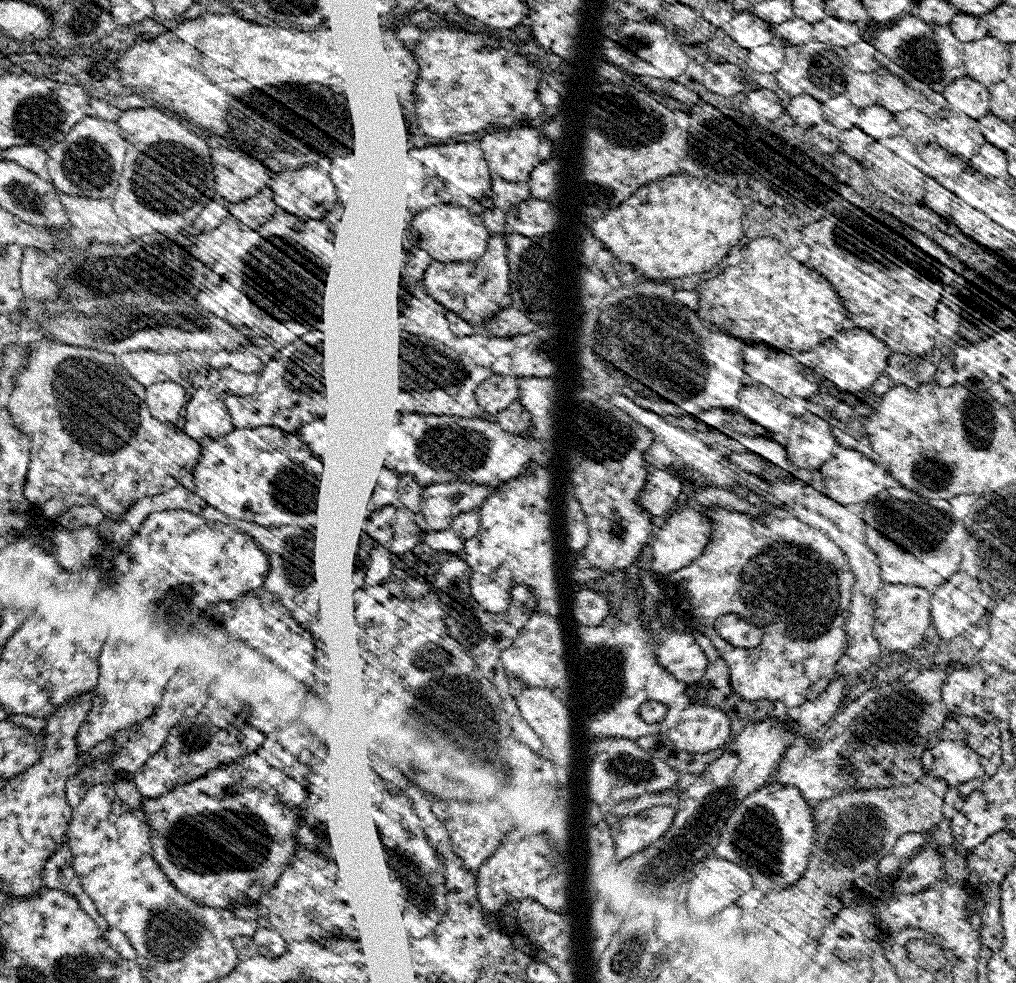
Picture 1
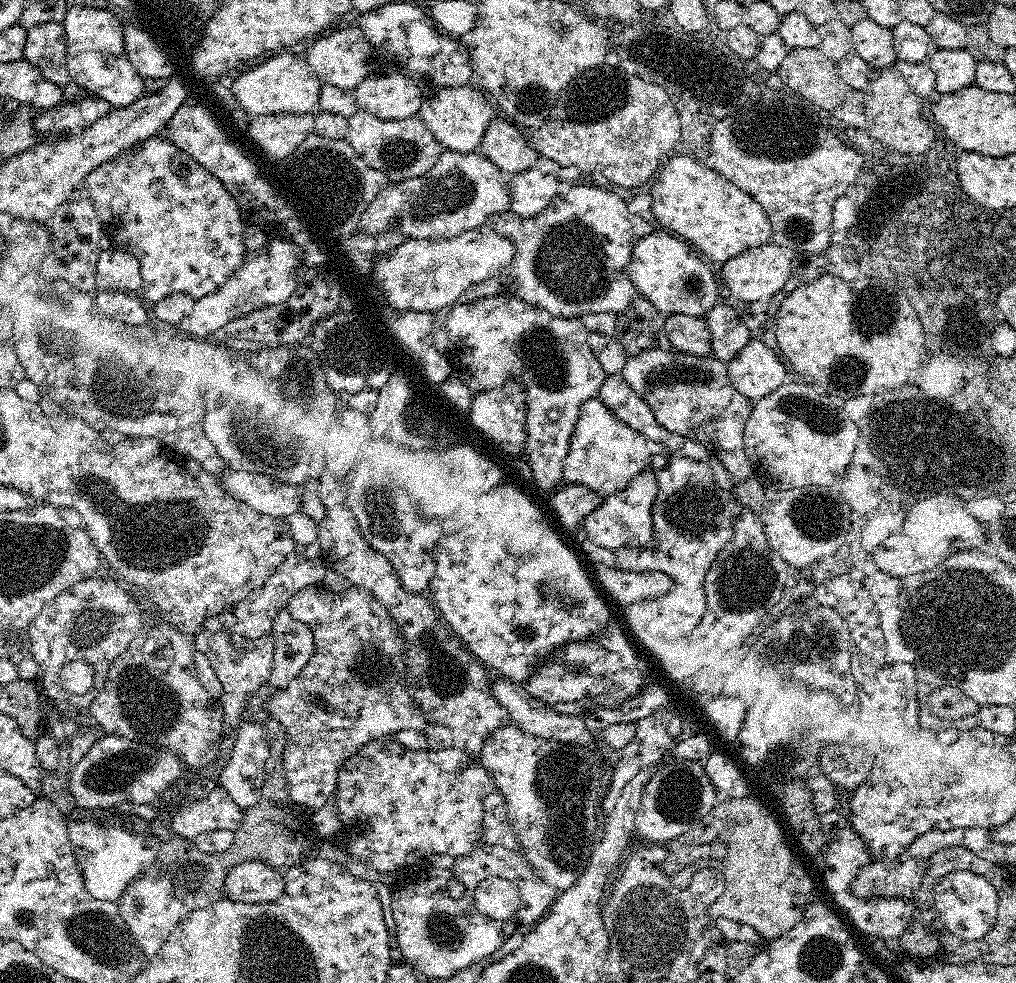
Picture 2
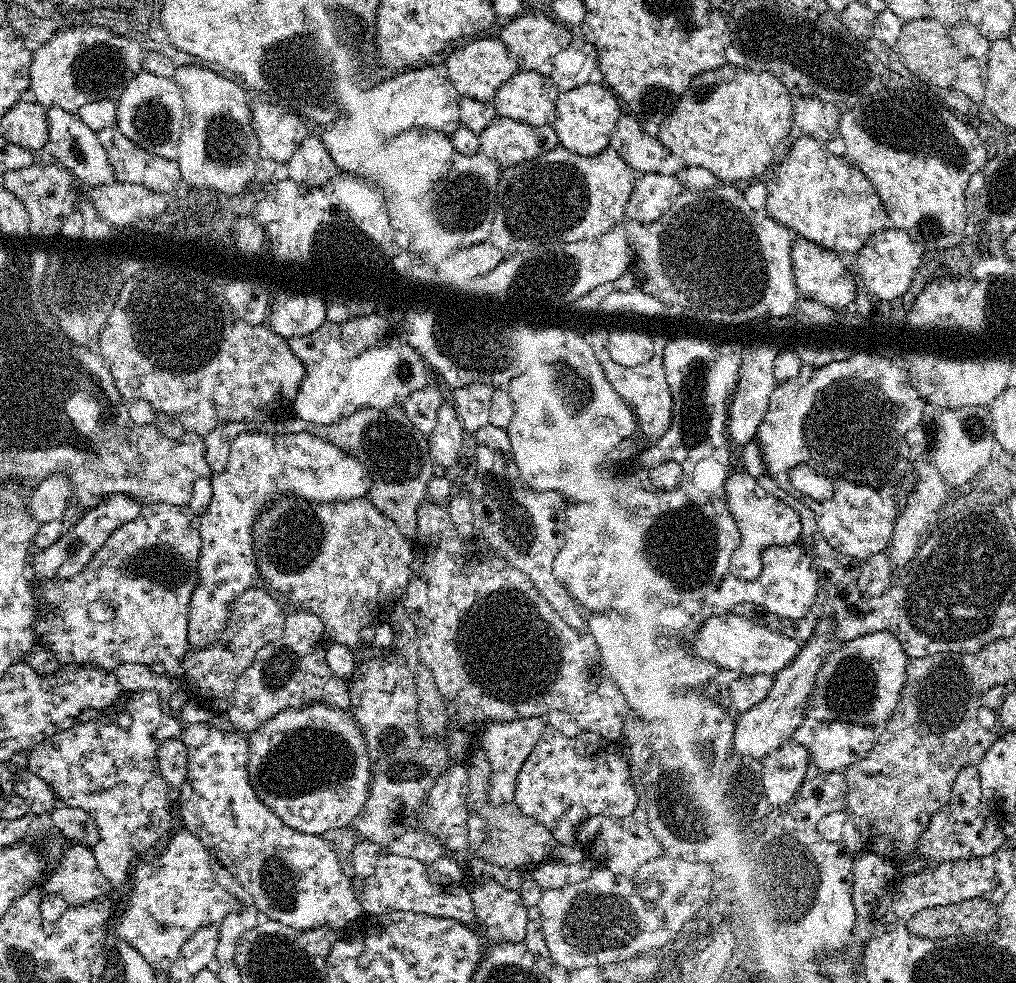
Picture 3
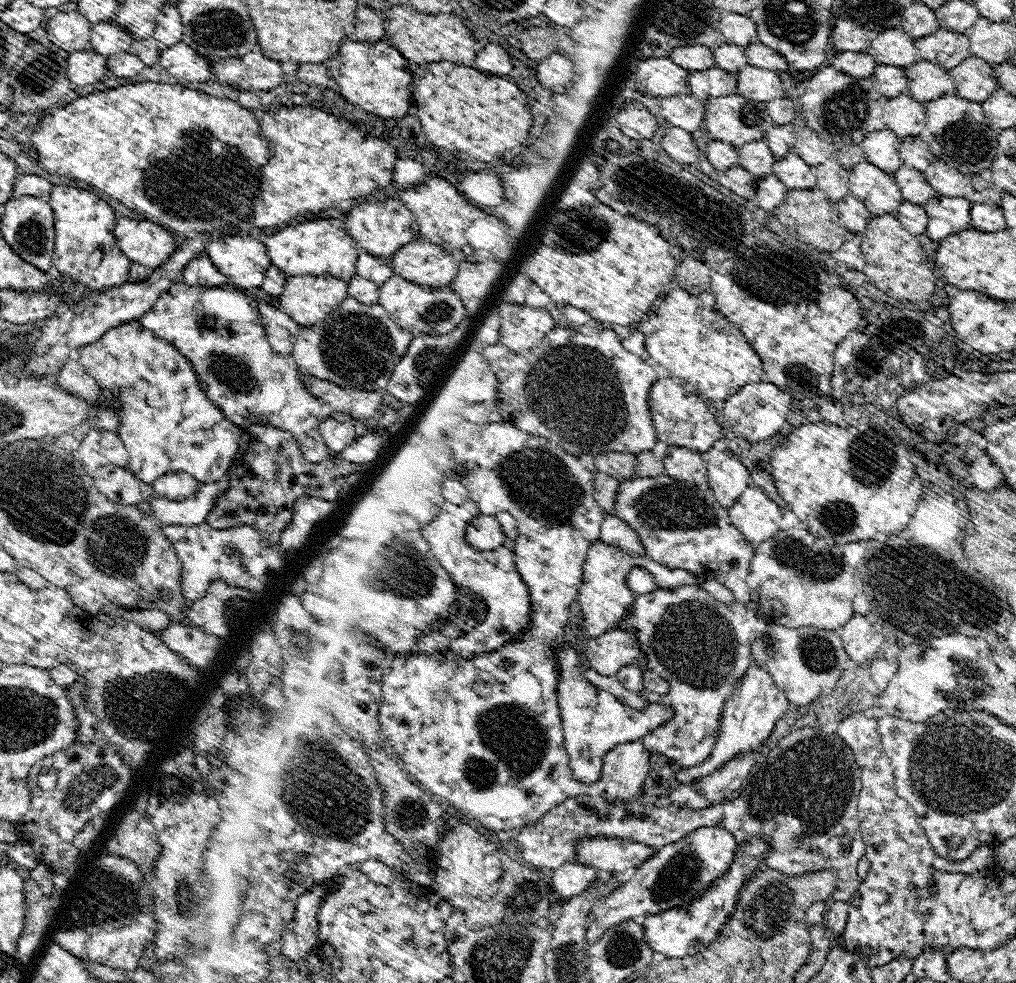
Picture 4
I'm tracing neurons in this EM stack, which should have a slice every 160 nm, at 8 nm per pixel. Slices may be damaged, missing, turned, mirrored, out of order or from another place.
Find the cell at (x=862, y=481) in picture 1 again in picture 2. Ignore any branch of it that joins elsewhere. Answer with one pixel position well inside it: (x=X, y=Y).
(x=756, y=371)

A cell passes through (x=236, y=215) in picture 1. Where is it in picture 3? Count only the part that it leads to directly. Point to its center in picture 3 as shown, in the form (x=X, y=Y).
(x=312, y=165)

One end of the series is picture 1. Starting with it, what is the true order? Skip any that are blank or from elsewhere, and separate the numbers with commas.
1, 3, 4, 2

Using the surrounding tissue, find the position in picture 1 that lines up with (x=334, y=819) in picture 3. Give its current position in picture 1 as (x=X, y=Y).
(x=234, y=898)

